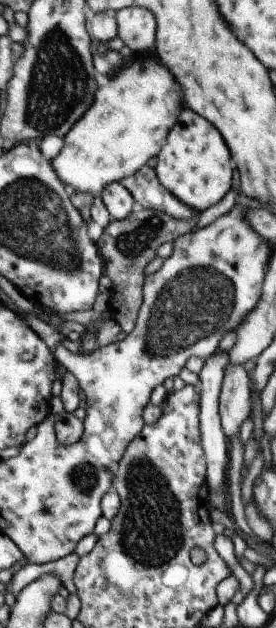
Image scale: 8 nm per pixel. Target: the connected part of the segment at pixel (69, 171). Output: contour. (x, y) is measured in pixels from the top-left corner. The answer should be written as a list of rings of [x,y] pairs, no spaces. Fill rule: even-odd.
[[[128,60],[125,65],[106,86],[98,87],[96,99],[92,107],[84,117],[77,122],[71,131],[64,137],[64,144],[60,152],[51,163],[59,175],[59,179],[70,190],[81,193],[93,193],[101,196],[101,191],[109,183],[121,182],[123,178],[135,175],[149,163],[151,157],[158,157],[171,133],[175,123],[179,121],[179,113],[183,109],[183,91],[175,77],[165,69],[163,65],[157,65],[155,61]]]

